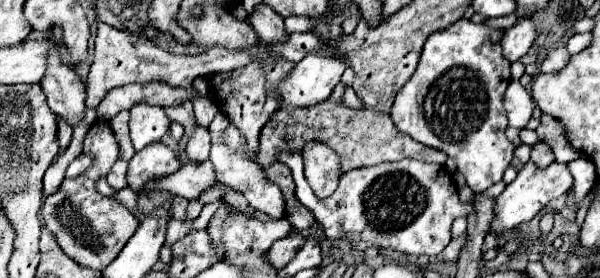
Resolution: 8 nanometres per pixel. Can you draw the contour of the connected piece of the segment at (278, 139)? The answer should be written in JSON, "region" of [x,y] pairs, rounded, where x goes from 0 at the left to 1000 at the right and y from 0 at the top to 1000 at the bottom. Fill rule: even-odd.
{"region":[[[565,295],[555,324],[555,338],[542,360],[532,367],[522,388],[495,388],[485,403],[458,403],[452,428],[435,468],[432,493],[432,554],[427,583],[435,590],[435,604],[452,597],[462,583],[462,554],[468,547],[472,518],[478,518],[485,540],[505,540],[505,525],[518,504],[532,504],[555,532],[565,554],[568,576],[568,612],[580,619],[588,604],[605,604],[605,597],[625,597],[635,583],[652,583],[652,576],[672,576],[672,568],[695,568],[705,583],[722,583],[722,590],[742,590],[745,561],[725,532],[715,532],[708,518],[698,518],[678,482],[665,482],[658,446],[652,439],[652,417],[632,410],[632,403],[605,403],[605,396],[588,396],[568,374],[575,302]]]}

